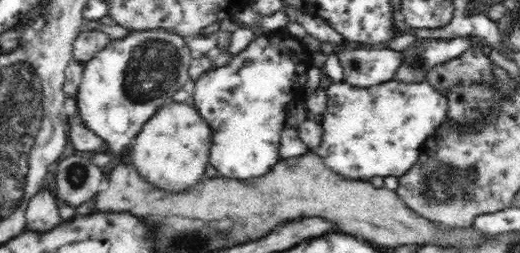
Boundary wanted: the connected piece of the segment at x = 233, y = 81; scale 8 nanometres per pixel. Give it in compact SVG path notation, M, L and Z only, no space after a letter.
M261 34L221 68L195 80L191 103L212 130L209 162L218 175L236 180L266 177L280 158L288 104L305 96L307 71L316 57L290 35Z

